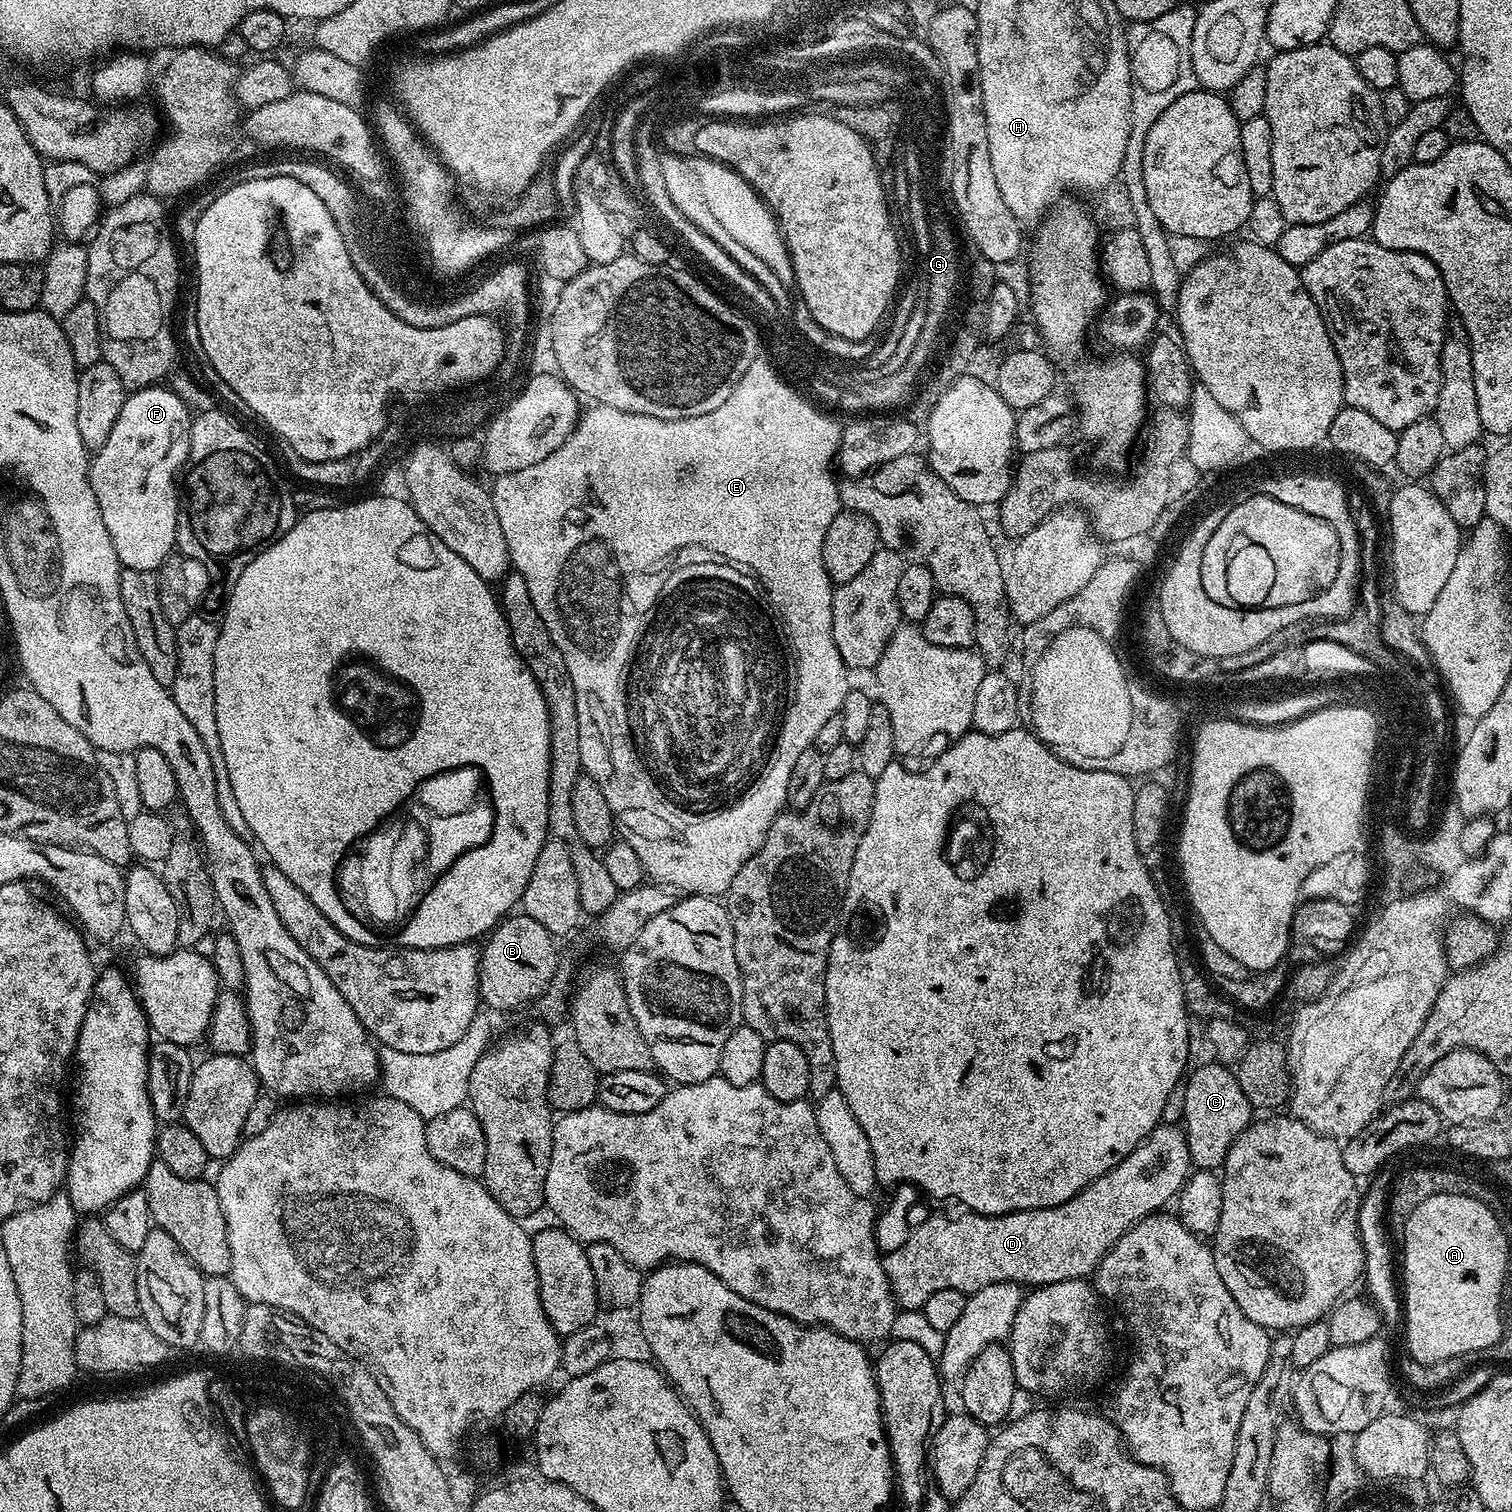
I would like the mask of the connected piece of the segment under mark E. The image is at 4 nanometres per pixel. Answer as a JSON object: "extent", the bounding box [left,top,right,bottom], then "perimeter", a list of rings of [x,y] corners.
{"extent":[491,358,850,898],"perimeter":[[[764,358],[750,362],[744,377],[754,382],[754,420],[720,420],[720,436],[712,436],[712,420],[663,420],[614,410],[596,404],[585,411],[576,428],[554,454],[526,466],[526,470],[495,477],[491,485],[494,511],[502,522],[511,567],[526,578],[534,607],[542,614],[554,646],[566,658],[578,702],[578,738],[583,775],[594,778],[610,802],[619,839],[634,846],[651,883],[680,894],[720,898],[734,882],[734,874],[760,849],[772,823],[788,804],[788,787],[794,762],[802,750],[813,747],[818,730],[840,711],[850,690],[850,670],[834,646],[832,593],[834,585],[822,562],[822,542],[830,522],[840,511],[840,489],[832,477],[841,425],[812,400],[805,398]]]}

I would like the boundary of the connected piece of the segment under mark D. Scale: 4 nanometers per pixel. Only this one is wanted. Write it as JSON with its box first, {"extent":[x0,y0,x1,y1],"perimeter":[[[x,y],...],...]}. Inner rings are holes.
{"extent":[883,1123,1193,1310],"perimeter":[[[1161,1123],[1145,1140],[1135,1148],[1118,1166],[1102,1174],[1090,1186],[1086,1186],[1074,1198],[1053,1208],[1035,1208],[1021,1212],[1007,1212],[1001,1216],[983,1216],[977,1212],[965,1211],[964,1216],[932,1216],[913,1227],[906,1242],[898,1250],[883,1257],[884,1269],[892,1287],[896,1303],[904,1310],[923,1309],[926,1298],[938,1290],[958,1290],[971,1294],[994,1282],[1014,1282],[1021,1286],[1039,1286],[1082,1280],[1091,1277],[1102,1262],[1102,1258],[1129,1232],[1139,1220],[1159,1213],[1163,1204],[1177,1199],[1180,1188],[1193,1167],[1188,1149],[1188,1138],[1183,1127]]]}

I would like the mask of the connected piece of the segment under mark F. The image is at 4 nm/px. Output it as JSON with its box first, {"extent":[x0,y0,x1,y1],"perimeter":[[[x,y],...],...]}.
{"extent":[88,386,194,572],"perimeter":[[[153,386],[151,388],[138,388],[129,391],[124,397],[122,414],[118,414],[118,422],[114,422],[114,430],[110,430],[110,438],[91,457],[88,465],[88,477],[90,486],[94,490],[94,498],[98,498],[98,510],[102,510],[102,523],[106,525],[106,531],[110,533],[110,542],[114,542],[114,554],[118,554],[121,568],[130,570],[146,570],[147,572],[156,572],[160,563],[170,555],[173,555],[176,548],[176,523],[180,513],[181,501],[178,499],[178,477],[182,469],[188,463],[188,451],[190,450],[190,438],[192,437],[192,421],[194,419],[189,405],[185,404],[178,394],[173,392],[168,386]]]}

